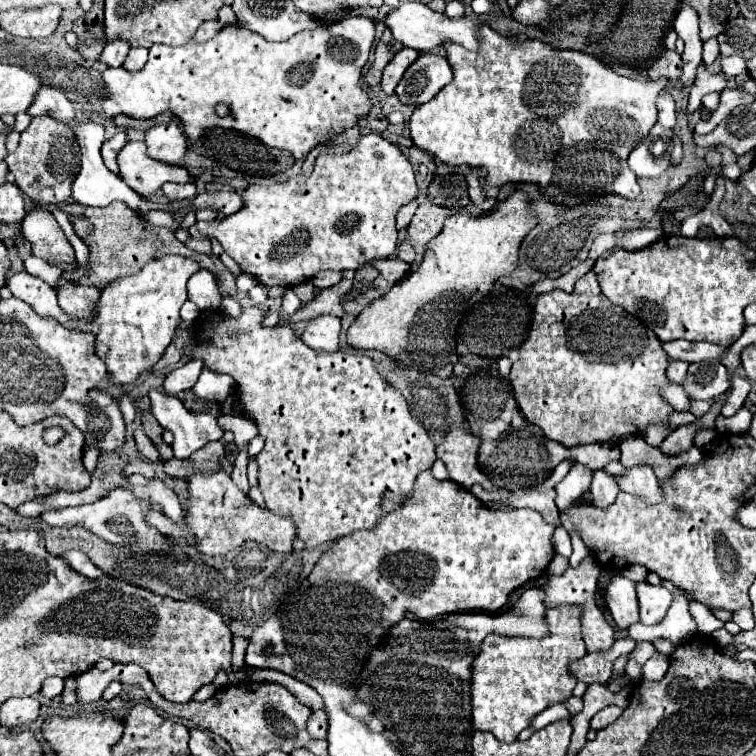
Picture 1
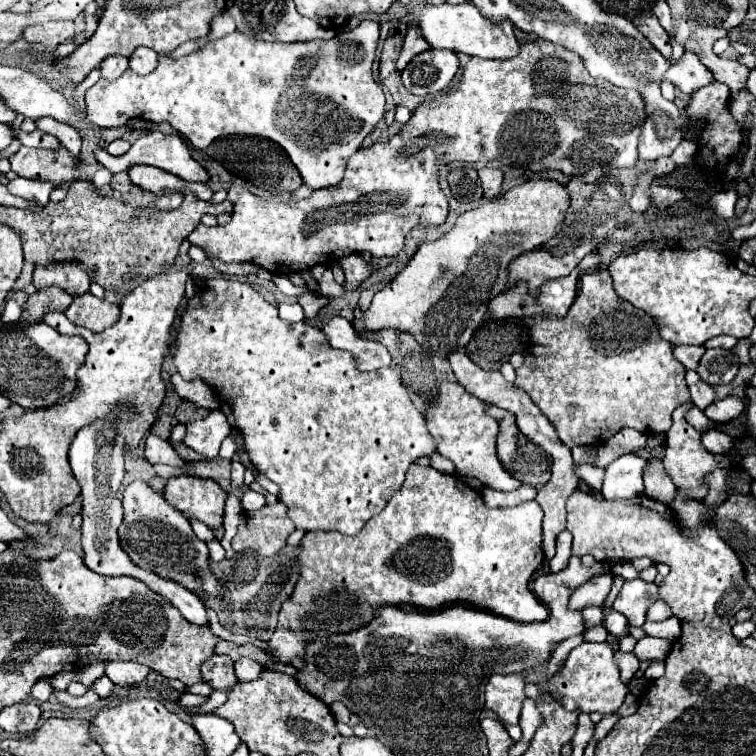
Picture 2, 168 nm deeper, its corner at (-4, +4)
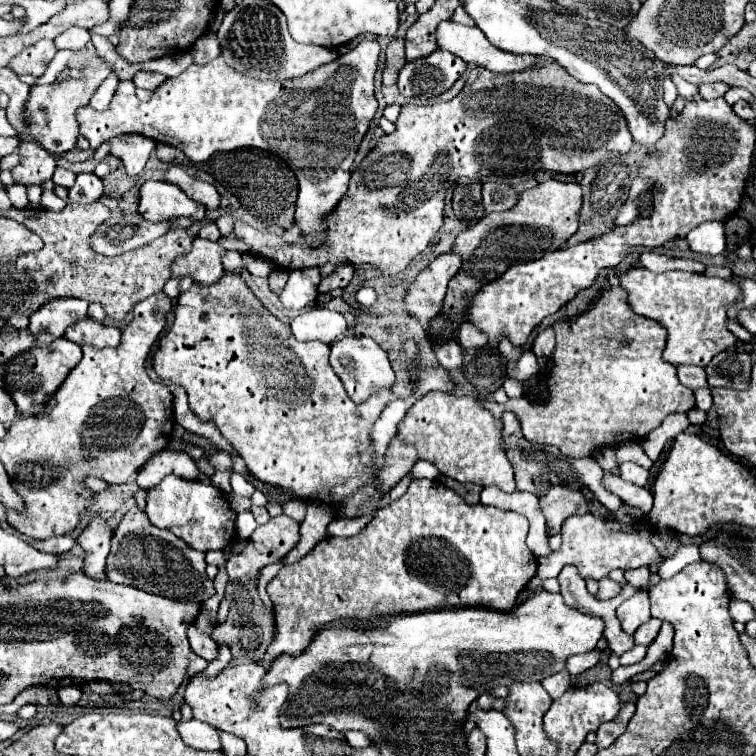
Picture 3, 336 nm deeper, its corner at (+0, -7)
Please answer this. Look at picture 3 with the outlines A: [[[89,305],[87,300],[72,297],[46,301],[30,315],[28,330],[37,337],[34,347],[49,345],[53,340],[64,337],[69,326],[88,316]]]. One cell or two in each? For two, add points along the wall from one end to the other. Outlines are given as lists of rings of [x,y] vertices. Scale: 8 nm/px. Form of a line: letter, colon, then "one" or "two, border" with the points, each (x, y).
A: one

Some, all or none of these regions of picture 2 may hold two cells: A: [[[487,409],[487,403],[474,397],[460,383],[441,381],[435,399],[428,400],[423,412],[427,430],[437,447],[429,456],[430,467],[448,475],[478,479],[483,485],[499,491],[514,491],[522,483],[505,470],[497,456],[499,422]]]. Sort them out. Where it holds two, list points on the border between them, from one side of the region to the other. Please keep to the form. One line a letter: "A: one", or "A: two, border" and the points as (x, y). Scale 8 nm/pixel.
A: two, border (435, 450), (446, 456), (453, 463), (455, 474)

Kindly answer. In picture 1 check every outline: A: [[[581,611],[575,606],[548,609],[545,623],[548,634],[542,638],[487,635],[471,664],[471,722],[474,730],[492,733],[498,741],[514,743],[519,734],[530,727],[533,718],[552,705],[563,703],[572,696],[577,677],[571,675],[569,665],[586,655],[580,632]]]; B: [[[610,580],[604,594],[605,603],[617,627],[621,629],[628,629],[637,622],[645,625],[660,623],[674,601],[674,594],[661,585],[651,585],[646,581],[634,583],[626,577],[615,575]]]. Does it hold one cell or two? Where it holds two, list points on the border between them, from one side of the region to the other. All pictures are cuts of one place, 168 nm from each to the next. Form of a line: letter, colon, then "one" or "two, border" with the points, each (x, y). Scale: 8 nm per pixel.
A: one
B: two, border (636, 583), (635, 595), (640, 621)

